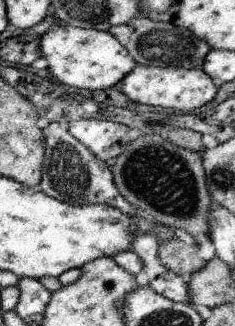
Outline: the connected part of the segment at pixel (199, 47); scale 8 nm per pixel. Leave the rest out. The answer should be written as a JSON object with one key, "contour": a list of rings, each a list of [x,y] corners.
{"contour":[[[145,16],[133,17],[129,22],[108,30],[127,50],[137,65],[158,67],[202,68],[210,46],[190,30]]]}

